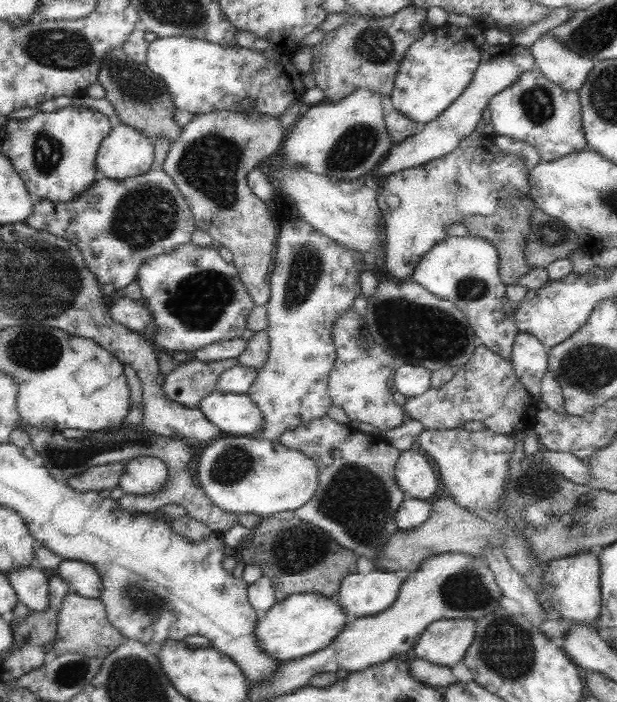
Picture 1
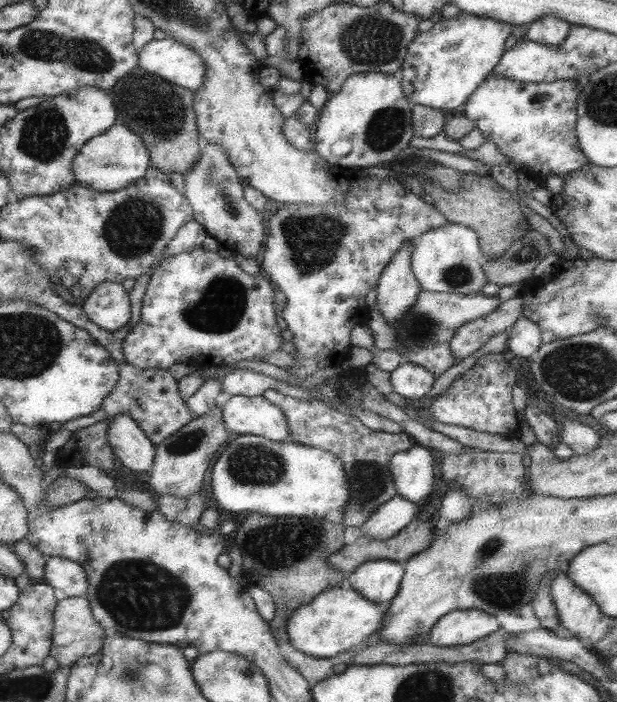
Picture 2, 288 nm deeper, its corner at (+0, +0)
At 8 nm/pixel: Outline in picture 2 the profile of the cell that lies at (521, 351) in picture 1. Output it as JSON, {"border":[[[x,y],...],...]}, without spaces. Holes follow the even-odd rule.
{"border":[[[517,318],[507,332],[507,350],[517,358],[529,358],[541,348],[541,332],[529,318]]]}

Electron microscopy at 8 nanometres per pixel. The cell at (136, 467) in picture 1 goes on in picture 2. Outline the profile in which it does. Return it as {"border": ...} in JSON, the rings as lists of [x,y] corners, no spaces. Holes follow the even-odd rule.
{"border":[[[115,414],[107,420],[107,444],[111,446],[115,458],[133,474],[147,472],[153,466],[155,444],[145,436],[137,422],[131,420],[129,414]]]}

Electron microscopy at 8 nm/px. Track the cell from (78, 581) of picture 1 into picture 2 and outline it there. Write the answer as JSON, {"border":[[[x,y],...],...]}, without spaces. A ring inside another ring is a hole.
{"border":[[[47,558],[43,584],[51,586],[57,600],[87,598],[87,576],[77,562],[65,558]]]}

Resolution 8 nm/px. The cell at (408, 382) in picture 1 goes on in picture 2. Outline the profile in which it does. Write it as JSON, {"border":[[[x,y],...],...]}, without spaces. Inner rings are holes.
{"border":[[[401,362],[395,370],[389,372],[389,382],[393,392],[407,398],[409,402],[415,402],[431,390],[435,376],[413,362]]]}

